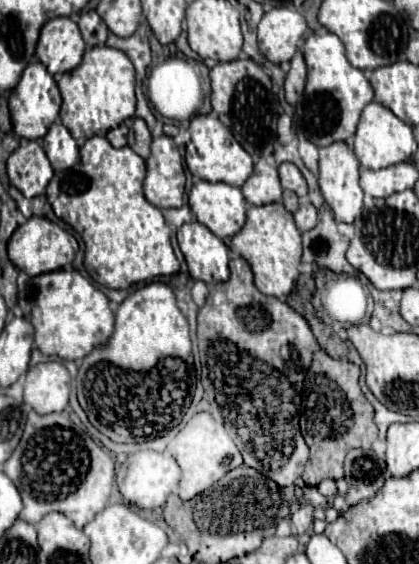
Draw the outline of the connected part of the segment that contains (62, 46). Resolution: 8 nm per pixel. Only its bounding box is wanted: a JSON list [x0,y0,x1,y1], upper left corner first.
[36,17,86,75]

